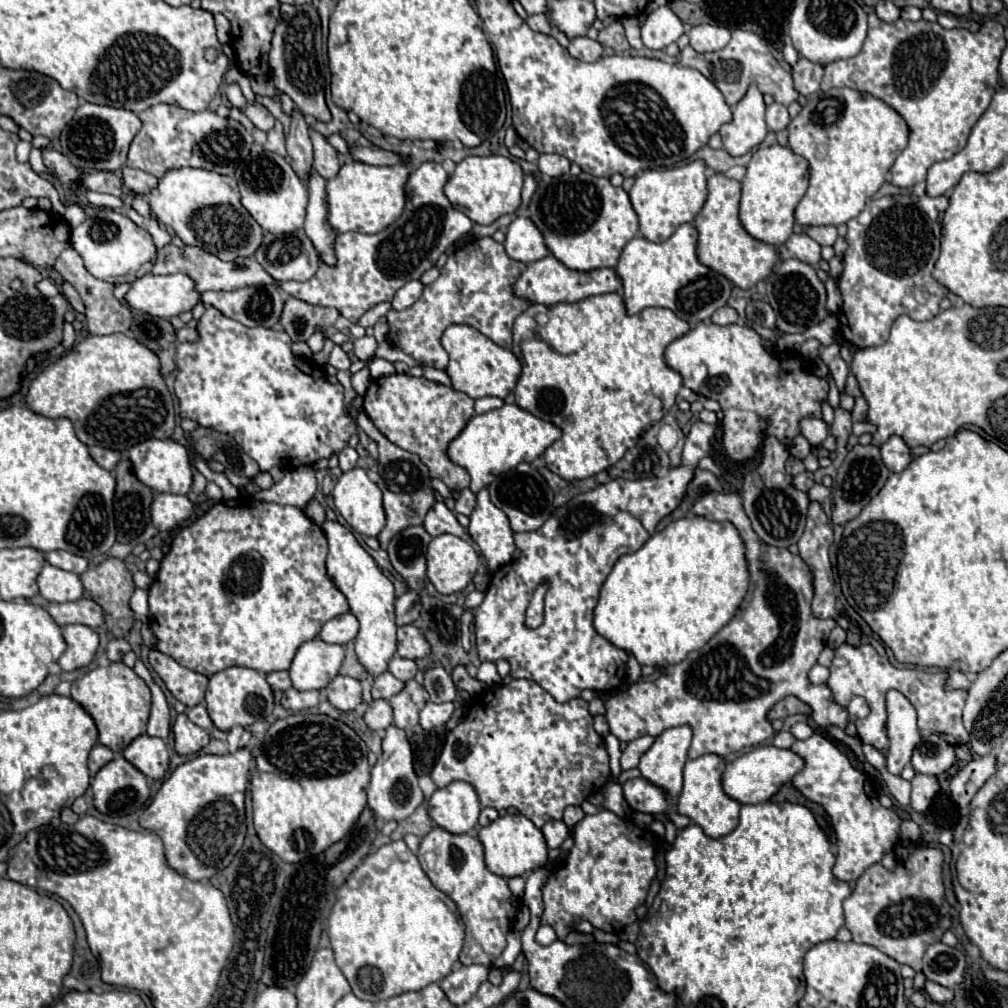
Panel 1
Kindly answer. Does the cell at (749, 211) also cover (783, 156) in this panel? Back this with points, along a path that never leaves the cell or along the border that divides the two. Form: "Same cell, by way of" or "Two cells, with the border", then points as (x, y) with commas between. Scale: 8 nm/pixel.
Same cell, by way of (745, 203), (749, 197)

